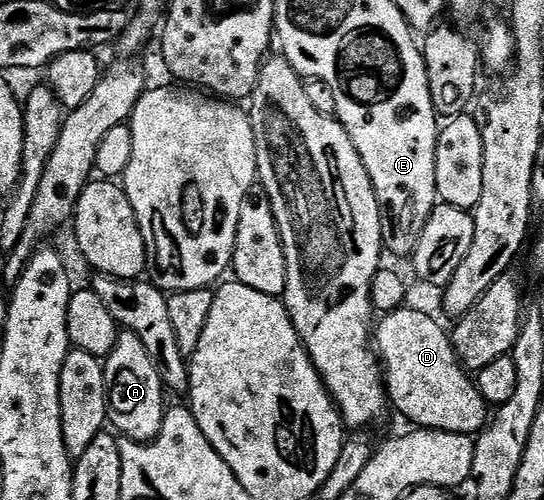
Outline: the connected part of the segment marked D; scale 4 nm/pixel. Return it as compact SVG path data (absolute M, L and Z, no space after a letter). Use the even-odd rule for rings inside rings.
M407 306L398 308L395 312L387 312L377 321L376 327L372 332L372 344L376 349L380 361L380 367L384 373L384 383L386 386L386 394L392 408L395 408L400 415L406 420L411 420L411 425L417 426L422 430L429 430L431 432L455 432L456 434L464 434L468 437L473 437L475 434L482 431L486 427L488 421L491 419L492 412L488 407L486 399L480 394L477 383L472 379L471 373L462 367L462 363L458 361L458 355L454 349L454 344L450 341L450 332L447 329L442 329L438 325L439 321L435 317L428 314L422 314L417 310L412 310Z

